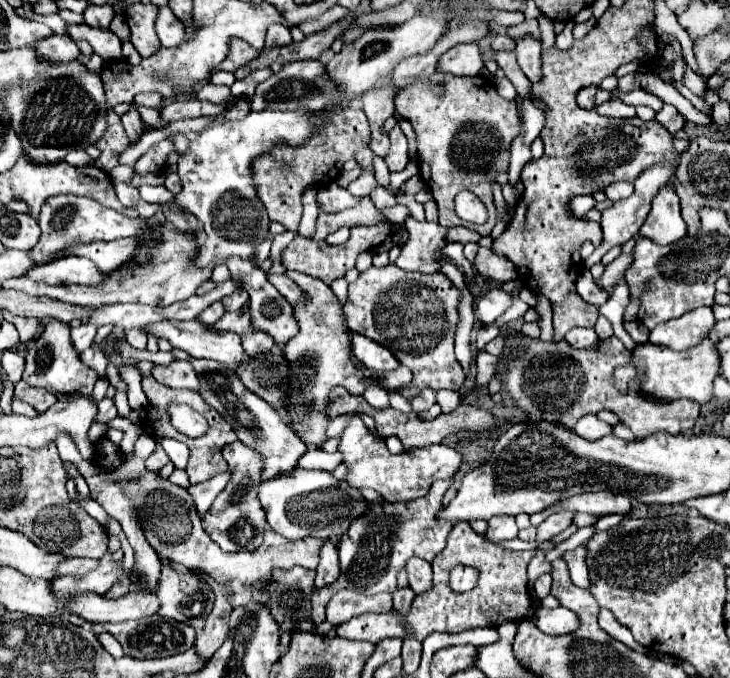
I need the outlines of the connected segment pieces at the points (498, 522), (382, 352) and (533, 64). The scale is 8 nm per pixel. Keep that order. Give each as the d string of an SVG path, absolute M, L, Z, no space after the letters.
M491 517L489 519L489 529L485 533L491 541L501 543L505 539L515 539L517 537L517 525L515 525L515 517Z
M353 335L353 353L373 371L393 371L399 367L397 357L387 347L363 335Z
M525 35L515 41L515 55L519 61L521 71L527 75L531 83L539 81L541 69L541 43L533 35Z

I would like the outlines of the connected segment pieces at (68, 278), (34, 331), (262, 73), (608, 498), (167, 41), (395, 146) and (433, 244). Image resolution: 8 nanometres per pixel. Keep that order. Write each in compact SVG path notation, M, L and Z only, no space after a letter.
M63 257L47 265L37 265L27 271L27 279L43 281L51 287L83 283L83 285L97 285L105 275L85 257Z
M1 311L1 313L3 313L3 317L5 317L9 323L13 323L13 325L17 327L19 337L21 337L21 341L23 341L23 343L25 343L25 341L29 341L29 339L33 339L33 337L37 337L37 335L41 333L41 323L39 323L37 319L11 315L9 311Z
M267 67L267 69L257 69L257 71L251 71L245 79L235 81L235 83L231 85L231 93L233 93L233 97L239 97L239 95L253 97L255 87L257 87L259 83L263 83L265 79L269 79L271 75L273 75L273 71L271 71L269 67Z
M597 491L597 493L581 493L575 497L567 497L567 501L561 501L559 505L553 505L551 509L545 509L539 515L533 515L531 525L539 525L543 523L551 513L557 511L583 511L583 513L591 513L591 515L623 515L627 517L631 513L631 501L623 495L615 495L615 493L607 493L607 491Z
M167 5L159 7L155 27L157 27L157 35L163 47L175 47L185 39L185 25L173 15L173 11Z
M399 125L391 129L389 139L391 139L391 147L385 157L385 163L387 163L389 171L403 171L407 167L409 157L407 157L407 139L405 139L403 131L399 129Z
M405 219L409 229L409 241L403 245L395 265L403 271L419 271L425 275L439 273L441 265L437 263L437 253L445 245L445 229L439 223L417 223L415 219Z

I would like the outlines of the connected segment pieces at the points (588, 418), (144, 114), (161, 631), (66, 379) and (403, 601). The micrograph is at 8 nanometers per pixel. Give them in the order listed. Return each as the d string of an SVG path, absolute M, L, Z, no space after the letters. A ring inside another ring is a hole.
M585 415L577 421L575 425L575 433L587 441L595 441L601 439L605 435L611 433L611 425L603 423L601 419L597 419L597 415Z
M139 107L137 111L139 111L139 115L141 115L141 119L143 119L145 123L149 123L149 125L153 125L153 127L159 127L159 123L161 123L161 117L159 117L159 111L157 111L157 109Z
M151 615L151 617L143 617L137 621L123 621L119 625L95 625L95 633L103 633L109 631L111 635L115 635L119 639L119 643L125 649L125 655L135 657L135 659L153 659L153 657L171 657L177 653L185 653L187 649L193 647L195 643L195 629L185 625L185 623L177 623L177 621L161 621L159 615Z
M47 319L43 333L33 339L25 351L25 373L23 373L23 381L27 381L29 385L35 387L43 387L47 391L51 391L53 395L57 395L57 399L63 397L75 397L75 393L87 393L91 395L93 385L97 381L97 371L93 371L91 367L87 367L75 345L71 343L71 327L59 319Z
M397 587L393 593L393 609L399 613L407 613L411 601L413 601L413 589L411 587Z

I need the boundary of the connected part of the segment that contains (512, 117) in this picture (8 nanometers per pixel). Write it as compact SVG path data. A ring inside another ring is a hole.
M435 73L429 77L427 83L413 83L409 87L405 87L397 97L395 97L395 107L397 113L405 119L411 121L411 125L417 131L417 151L419 151L419 173L423 183L427 185L427 189L433 193L433 199L439 205L439 223L443 227L455 227L462 225L477 231L481 237L489 235L493 225L495 225L495 205L493 205L493 197L491 197L491 183L495 181L495 173L497 171L507 171L509 165L509 147L511 141L515 139L515 133L519 133L519 119L517 119L517 107L515 101L507 101L503 97L497 95L493 81L485 81L485 77L477 75L477 77L459 77L459 75L451 75L451 73ZM433 83L443 83L445 85L445 93L441 97L433 95L429 85ZM469 189L473 191L481 203L487 207L489 211L489 219L487 223L482 225L470 224L469 222L459 219L455 215L453 209L453 197L455 193Z

